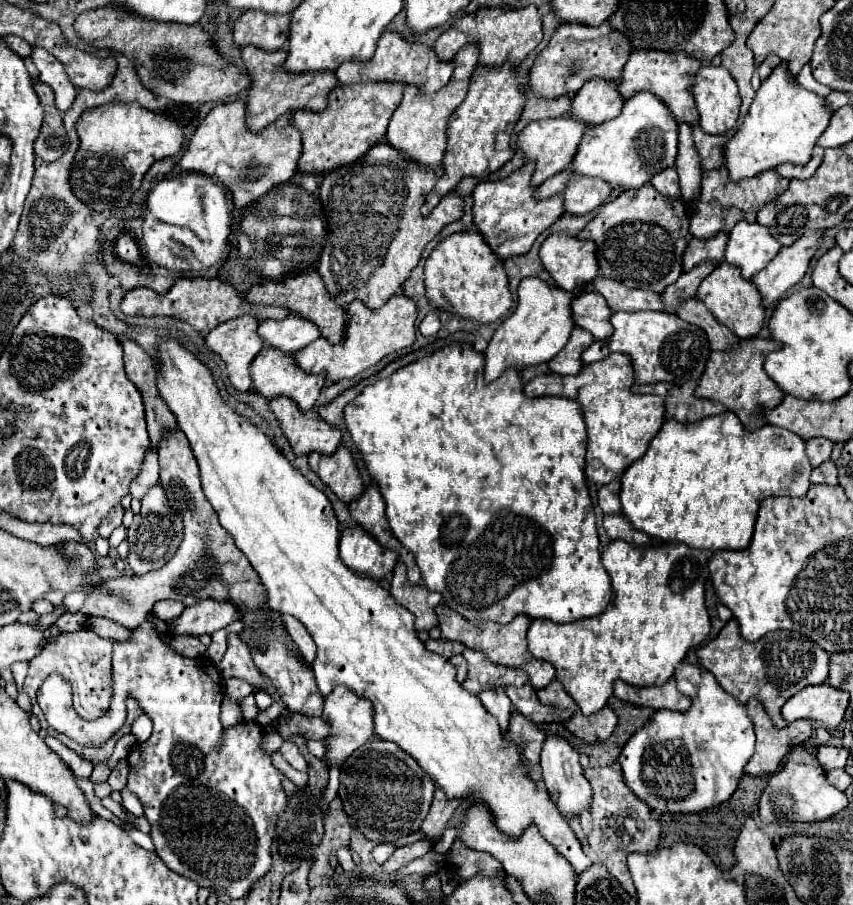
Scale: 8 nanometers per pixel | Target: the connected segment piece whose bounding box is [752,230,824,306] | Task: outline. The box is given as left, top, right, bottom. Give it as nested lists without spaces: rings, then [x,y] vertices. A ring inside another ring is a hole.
[[[804,232],[794,244],[784,246],[778,256],[762,270],[758,276],[754,276],[754,284],[764,296],[764,304],[770,306],[778,298],[782,298],[794,284],[798,284],[806,270],[808,264],[814,256],[814,252],[820,248],[824,232]]]

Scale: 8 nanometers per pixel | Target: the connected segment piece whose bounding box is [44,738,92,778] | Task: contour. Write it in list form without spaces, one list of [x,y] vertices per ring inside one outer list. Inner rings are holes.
[[[44,738],[44,742],[46,742],[46,746],[48,746],[52,752],[56,752],[56,754],[66,762],[66,766],[74,772],[74,776],[90,778],[92,766],[86,764],[86,760],[78,758],[76,752],[72,752],[70,748],[66,748],[66,746],[64,746],[60,740],[56,740],[56,738]]]

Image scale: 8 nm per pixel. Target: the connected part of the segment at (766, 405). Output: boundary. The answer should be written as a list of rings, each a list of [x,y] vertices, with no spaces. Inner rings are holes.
[[[748,338],[748,340],[740,340],[740,344],[736,348],[712,352],[708,358],[706,370],[700,378],[700,384],[696,388],[698,398],[708,398],[708,400],[726,404],[728,410],[738,414],[738,418],[742,420],[742,424],[748,430],[756,430],[756,428],[764,426],[766,424],[766,420],[762,416],[764,410],[776,408],[784,398],[784,392],[768,378],[768,374],[762,368],[762,364],[766,360],[764,340],[766,340],[766,354],[780,348],[780,342],[776,342],[772,338]]]

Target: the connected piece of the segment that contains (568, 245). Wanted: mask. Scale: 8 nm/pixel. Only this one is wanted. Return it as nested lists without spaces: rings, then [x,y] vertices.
[[[568,232],[550,234],[540,246],[540,258],[554,282],[568,292],[578,284],[594,280],[598,274],[596,244],[570,236]]]

